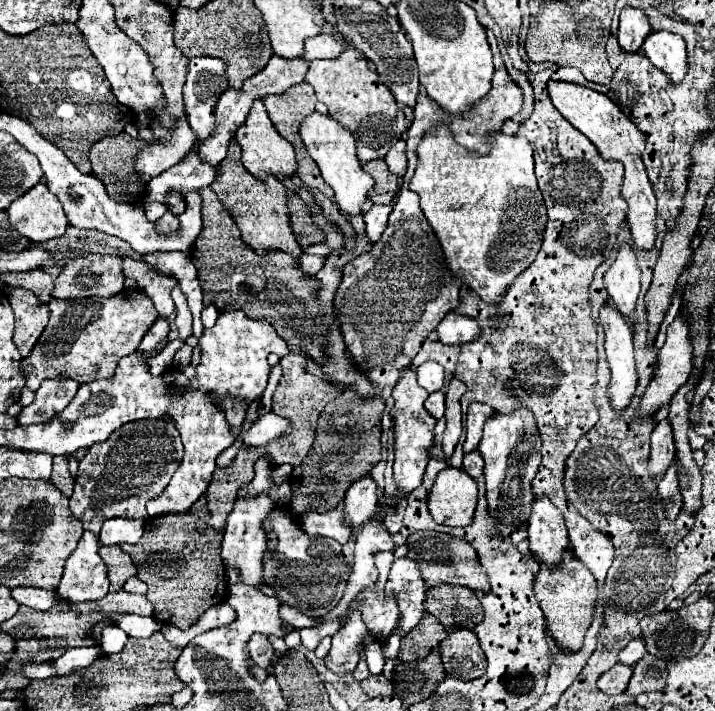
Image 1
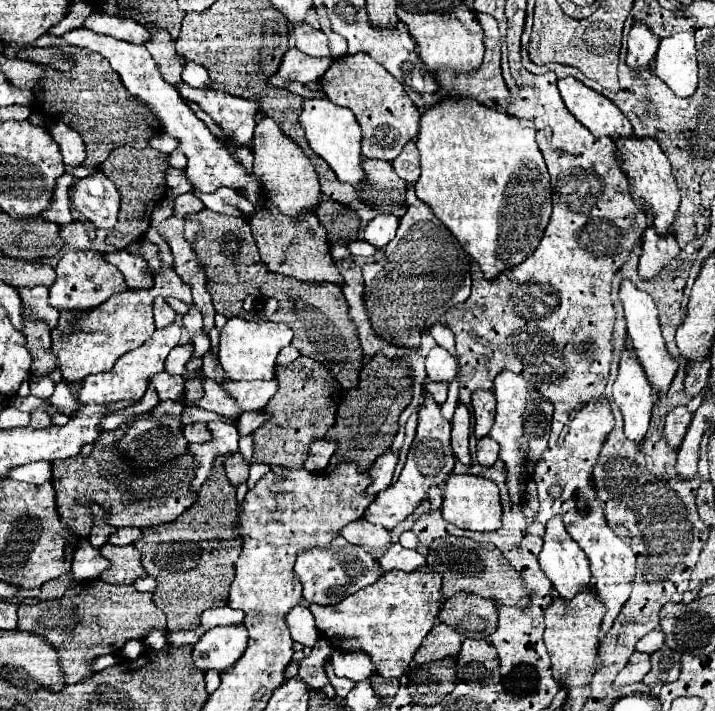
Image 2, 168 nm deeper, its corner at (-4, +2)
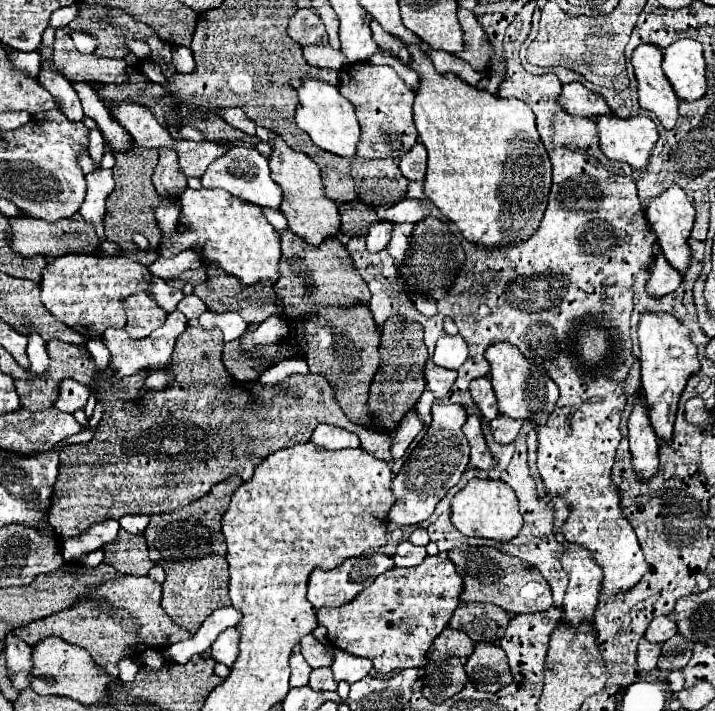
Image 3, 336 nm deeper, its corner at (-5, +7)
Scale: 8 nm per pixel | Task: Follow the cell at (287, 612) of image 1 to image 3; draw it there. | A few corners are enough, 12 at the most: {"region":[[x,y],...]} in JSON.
{"region":[[447,557],[393,567],[319,609],[381,673],[425,665],[463,589]]}

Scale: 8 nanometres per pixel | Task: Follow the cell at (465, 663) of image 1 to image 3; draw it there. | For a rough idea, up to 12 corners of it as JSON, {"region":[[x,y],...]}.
{"region":[[475,643],[465,671],[479,691],[513,681],[499,645]]}

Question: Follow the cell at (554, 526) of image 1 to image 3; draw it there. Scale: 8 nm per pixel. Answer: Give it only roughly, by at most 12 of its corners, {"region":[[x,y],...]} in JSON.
{"region":[[579,543],[557,553],[567,623],[593,621],[603,573]]}

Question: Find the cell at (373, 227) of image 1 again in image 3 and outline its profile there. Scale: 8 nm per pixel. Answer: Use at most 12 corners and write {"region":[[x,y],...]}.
{"region":[[377,221],[367,233],[367,251],[379,253],[391,239],[393,223]]}

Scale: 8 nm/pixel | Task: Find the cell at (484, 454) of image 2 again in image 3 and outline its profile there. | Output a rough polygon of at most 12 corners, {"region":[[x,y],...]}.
{"region":[[497,417],[491,425],[493,439],[499,445],[515,441],[523,421]]}

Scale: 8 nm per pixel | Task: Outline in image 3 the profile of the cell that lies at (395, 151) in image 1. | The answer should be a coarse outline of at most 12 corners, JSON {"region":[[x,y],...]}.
{"region":[[415,143],[399,161],[411,181],[425,177],[425,147]]}

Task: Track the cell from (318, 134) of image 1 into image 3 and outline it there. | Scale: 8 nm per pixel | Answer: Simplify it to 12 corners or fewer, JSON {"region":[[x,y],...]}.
{"region":[[303,79],[297,127],[317,147],[355,157],[361,129],[339,89]]}

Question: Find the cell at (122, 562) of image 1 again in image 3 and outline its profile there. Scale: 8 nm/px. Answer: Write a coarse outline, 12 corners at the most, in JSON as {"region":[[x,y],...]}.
{"region":[[123,529],[103,547],[105,563],[125,575],[147,575],[143,535]]}

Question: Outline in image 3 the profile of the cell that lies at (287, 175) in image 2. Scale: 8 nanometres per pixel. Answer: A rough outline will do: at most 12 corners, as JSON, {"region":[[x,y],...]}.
{"region":[[279,135],[269,155],[289,229],[321,243],[339,233],[317,163]]}

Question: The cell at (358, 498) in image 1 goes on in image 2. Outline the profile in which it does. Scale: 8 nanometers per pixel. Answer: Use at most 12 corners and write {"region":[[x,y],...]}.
{"region":[[398,452],[382,454],[370,476],[374,484],[368,494],[378,494],[390,486]]}

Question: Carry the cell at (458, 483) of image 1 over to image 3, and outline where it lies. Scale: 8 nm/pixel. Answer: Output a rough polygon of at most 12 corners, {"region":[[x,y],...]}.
{"region":[[471,479],[453,495],[463,535],[513,539],[523,525],[513,489]]}

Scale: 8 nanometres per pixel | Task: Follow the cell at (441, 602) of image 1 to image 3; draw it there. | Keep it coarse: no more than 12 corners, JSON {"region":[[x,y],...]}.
{"region":[[475,601],[461,603],[449,627],[473,641],[499,643],[509,613]]}

